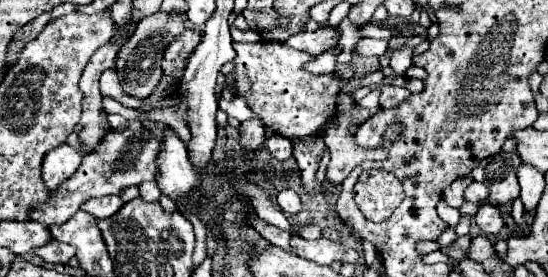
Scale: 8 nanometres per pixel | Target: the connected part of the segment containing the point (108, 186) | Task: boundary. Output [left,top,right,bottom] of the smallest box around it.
[30,121,166,227]

